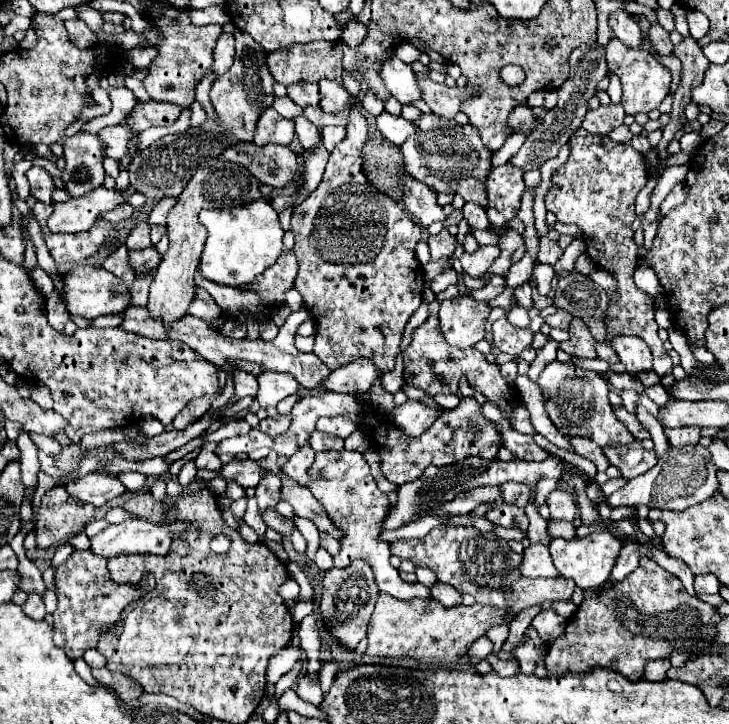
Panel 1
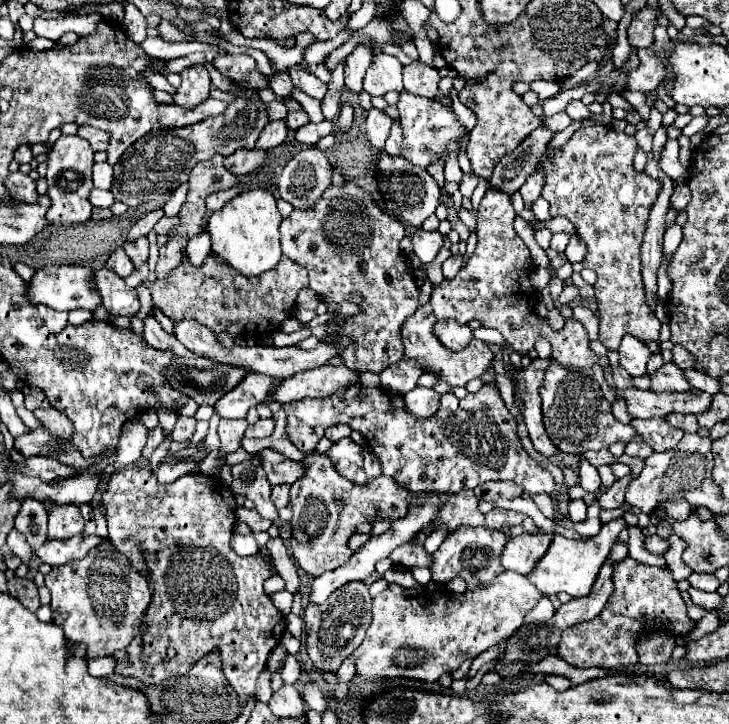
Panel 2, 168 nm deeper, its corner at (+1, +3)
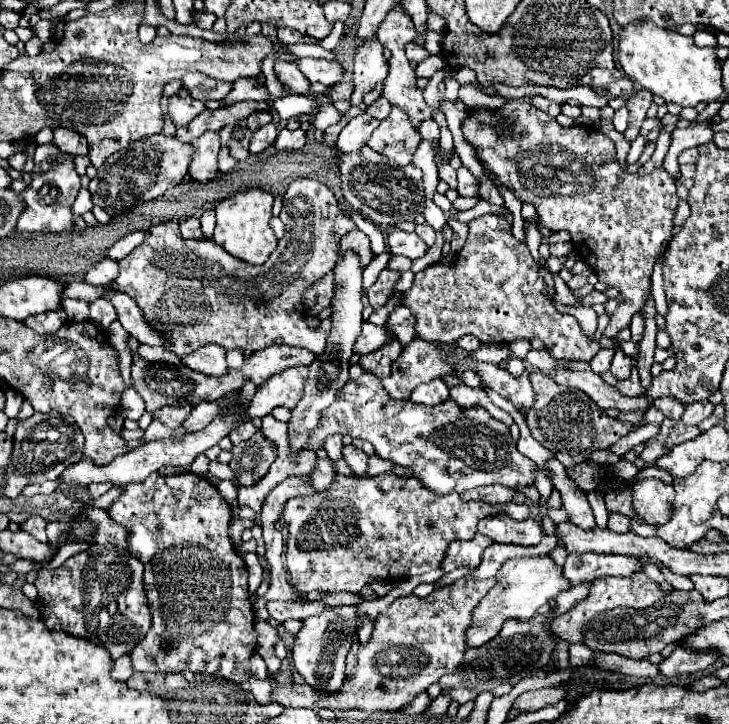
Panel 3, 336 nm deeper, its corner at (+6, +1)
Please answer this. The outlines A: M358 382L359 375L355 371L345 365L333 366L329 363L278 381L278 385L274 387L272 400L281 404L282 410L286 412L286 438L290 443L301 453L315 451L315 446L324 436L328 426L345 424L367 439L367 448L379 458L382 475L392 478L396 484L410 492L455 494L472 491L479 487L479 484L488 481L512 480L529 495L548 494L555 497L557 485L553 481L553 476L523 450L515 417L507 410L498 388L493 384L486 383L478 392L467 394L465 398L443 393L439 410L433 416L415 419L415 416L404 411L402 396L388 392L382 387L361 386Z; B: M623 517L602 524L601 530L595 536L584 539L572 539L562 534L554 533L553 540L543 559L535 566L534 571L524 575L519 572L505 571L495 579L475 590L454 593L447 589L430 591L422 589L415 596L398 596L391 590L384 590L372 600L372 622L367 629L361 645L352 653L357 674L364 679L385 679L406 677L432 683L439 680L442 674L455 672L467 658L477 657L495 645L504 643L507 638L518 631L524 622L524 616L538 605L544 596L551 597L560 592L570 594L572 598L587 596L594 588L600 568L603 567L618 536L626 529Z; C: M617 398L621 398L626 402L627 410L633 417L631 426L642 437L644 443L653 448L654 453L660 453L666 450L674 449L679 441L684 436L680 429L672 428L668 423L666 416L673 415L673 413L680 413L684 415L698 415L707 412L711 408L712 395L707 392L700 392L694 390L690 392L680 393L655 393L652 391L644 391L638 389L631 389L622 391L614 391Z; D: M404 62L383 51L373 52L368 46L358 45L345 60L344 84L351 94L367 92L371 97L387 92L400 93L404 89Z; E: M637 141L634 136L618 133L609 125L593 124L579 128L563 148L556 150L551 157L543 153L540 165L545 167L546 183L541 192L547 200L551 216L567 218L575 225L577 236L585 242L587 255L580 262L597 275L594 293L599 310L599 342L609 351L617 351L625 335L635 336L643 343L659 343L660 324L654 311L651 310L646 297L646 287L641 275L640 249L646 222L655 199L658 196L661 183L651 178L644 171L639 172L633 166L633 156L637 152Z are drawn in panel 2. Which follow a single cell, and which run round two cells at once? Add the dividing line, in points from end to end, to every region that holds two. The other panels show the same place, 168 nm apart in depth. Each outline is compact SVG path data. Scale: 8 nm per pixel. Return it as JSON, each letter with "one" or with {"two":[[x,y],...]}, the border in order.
{"A":{"two":[[357,383],[348,387],[342,387],[326,396],[302,397],[282,405]]},"B":{"two":[[527,575],[526,577],[544,595]]},"C":{"two":[[633,418],[655,416],[665,418]]},"D":{"two":[[374,54],[363,76],[363,90]]},"E":"one"}

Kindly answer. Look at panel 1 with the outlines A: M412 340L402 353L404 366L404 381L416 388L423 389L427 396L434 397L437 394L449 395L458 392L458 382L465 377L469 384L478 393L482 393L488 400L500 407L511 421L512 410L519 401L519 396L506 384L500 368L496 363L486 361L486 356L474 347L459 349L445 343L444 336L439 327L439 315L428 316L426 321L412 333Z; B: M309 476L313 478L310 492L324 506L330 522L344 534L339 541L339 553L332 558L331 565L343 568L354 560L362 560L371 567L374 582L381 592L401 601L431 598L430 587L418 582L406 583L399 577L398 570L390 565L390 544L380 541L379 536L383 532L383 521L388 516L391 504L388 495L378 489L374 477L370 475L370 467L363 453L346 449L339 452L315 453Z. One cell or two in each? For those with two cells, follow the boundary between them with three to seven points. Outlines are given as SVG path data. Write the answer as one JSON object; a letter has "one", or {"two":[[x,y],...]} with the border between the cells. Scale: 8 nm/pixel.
{"A":"one","B":"one"}

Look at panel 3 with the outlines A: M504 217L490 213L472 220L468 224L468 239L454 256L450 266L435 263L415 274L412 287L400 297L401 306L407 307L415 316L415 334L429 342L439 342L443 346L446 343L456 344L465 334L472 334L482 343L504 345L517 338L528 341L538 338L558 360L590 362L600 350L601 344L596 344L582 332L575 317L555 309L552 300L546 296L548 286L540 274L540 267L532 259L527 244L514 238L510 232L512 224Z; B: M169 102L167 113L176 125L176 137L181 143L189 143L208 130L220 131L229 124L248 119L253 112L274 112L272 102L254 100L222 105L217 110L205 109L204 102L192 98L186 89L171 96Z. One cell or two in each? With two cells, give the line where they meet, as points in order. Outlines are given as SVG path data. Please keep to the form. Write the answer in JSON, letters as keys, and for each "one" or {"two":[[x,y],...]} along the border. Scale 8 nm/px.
{"A":"one","B":{"two":[[205,109],[186,125],[176,128]]}}

